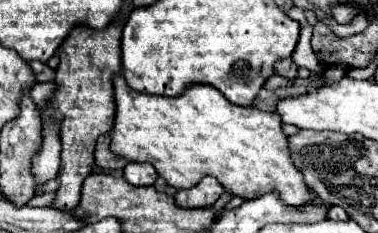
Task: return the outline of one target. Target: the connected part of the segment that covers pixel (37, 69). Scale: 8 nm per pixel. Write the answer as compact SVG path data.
M30 63L38 81L54 81L54 71L44 63Z

